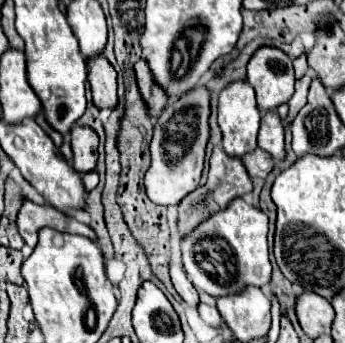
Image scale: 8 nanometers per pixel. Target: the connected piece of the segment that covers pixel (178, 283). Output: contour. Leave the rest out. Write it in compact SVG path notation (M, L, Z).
M171 262L171 282L177 290L177 294L191 306L197 308L199 306L199 294L195 290L195 286L189 282L183 266L179 262Z

